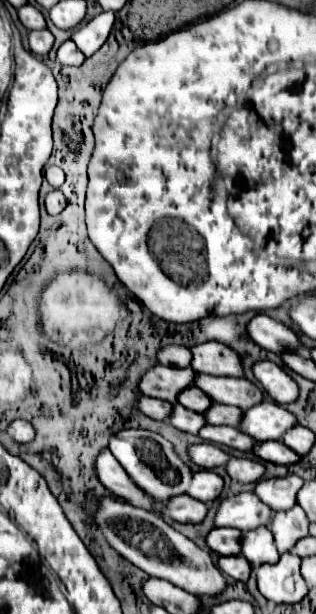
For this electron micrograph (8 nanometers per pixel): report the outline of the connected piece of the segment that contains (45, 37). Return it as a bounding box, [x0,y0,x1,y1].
[28,30,54,56]

